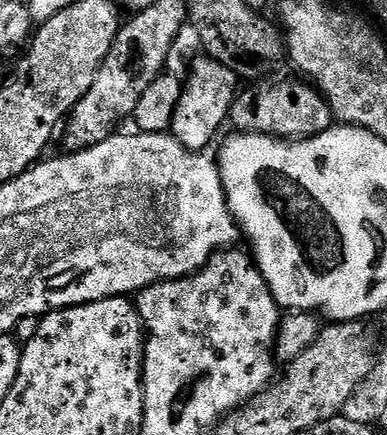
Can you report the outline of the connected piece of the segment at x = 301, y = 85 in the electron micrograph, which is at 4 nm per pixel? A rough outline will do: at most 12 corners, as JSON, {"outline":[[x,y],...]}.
{"outline":[[303,78],[241,90],[237,132],[308,139],[334,126],[332,107]]}

